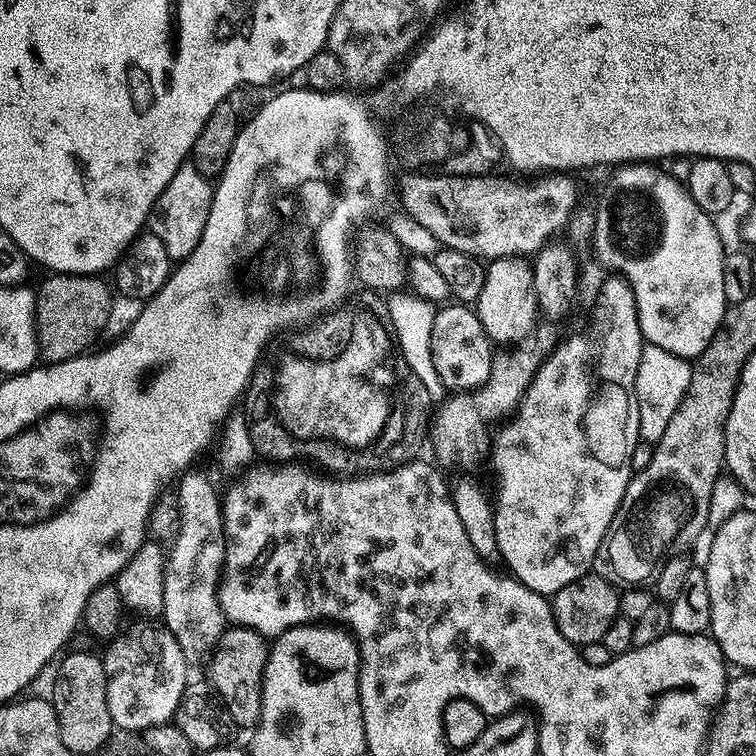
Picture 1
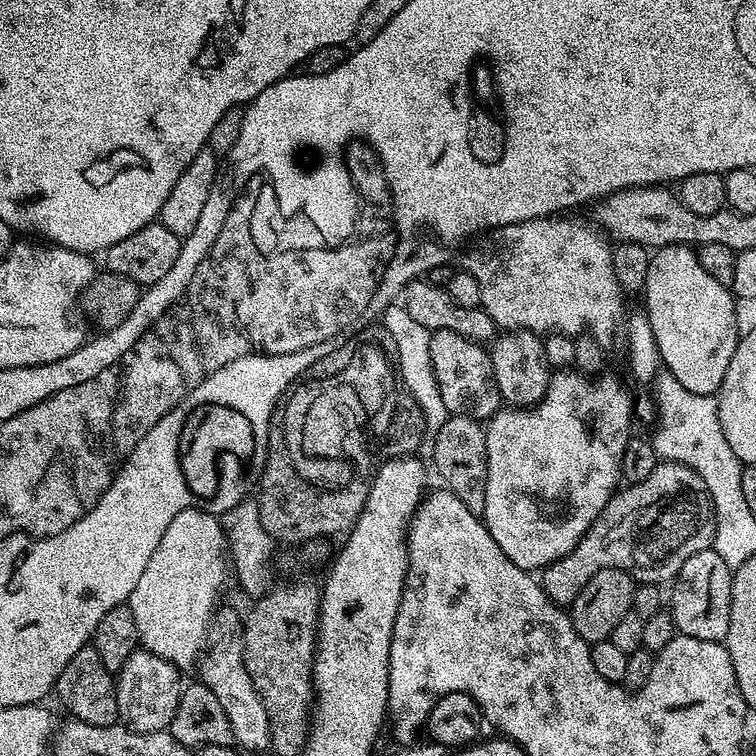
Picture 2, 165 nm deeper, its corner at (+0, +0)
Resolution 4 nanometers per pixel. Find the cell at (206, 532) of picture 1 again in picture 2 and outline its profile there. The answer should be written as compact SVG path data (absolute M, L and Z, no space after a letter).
M230 608L219 611L210 632L206 655L198 666L199 681L206 685L222 705L234 732L234 742L245 751L267 751L271 747L269 719L257 688L250 681L244 662L244 637L241 617Z

